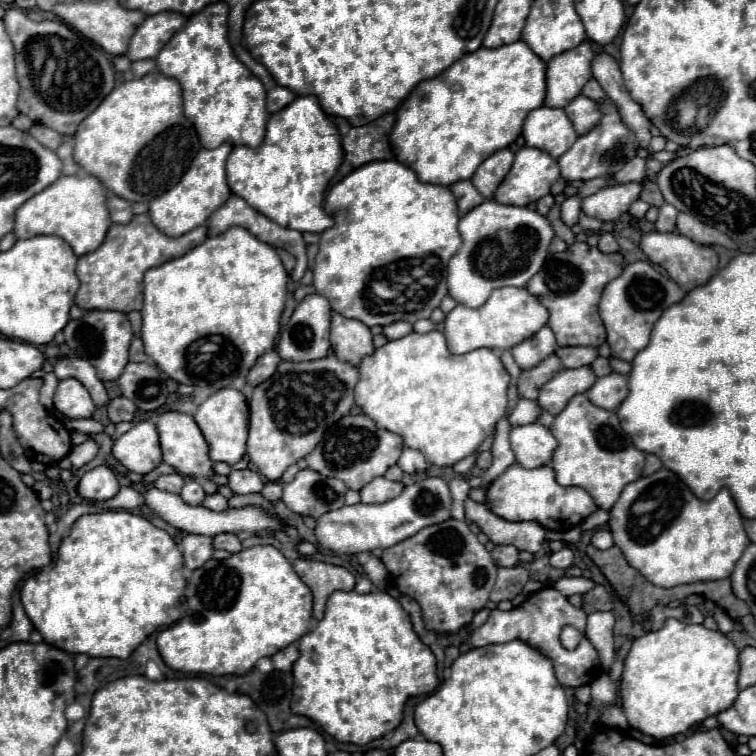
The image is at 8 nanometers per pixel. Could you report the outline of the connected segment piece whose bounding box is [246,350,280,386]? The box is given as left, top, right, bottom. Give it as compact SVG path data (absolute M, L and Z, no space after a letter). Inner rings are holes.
M276 350L266 352L266 354L264 354L262 358L258 358L258 362L252 366L252 370L250 370L250 374L248 374L246 382L248 382L248 384L252 384L252 386L262 384L266 378L270 378L270 376L274 374L274 370L276 370L278 362L280 362L280 356L278 356L278 352L276 352Z

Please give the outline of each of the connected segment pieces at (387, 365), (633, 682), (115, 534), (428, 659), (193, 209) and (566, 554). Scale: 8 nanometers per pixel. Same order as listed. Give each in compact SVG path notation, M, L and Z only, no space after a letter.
M438 330L428 334L412 332L400 340L388 342L382 348L376 348L372 356L366 356L358 368L360 380L356 386L356 406L384 430L400 434L408 448L422 450L426 460L434 466L454 466L458 460L470 456L486 436L494 434L496 422L506 414L510 374L498 354L490 348L478 348L462 356L450 354L446 338Z
M668 618L664 628L636 638L624 660L620 698L628 724L658 740L682 734L734 704L738 672L738 648L722 632Z
M106 510L86 514L74 522L70 534L58 548L56 564L40 570L38 576L30 576L20 590L20 600L44 642L70 654L128 658L152 632L170 626L180 618L178 608L184 588L184 560L170 534L132 512Z
M334 592L328 598L324 618L312 632L298 640L298 650L300 658L294 662L292 670L292 712L308 716L340 742L368 744L376 738L382 738L400 724L408 698L426 696L438 686L438 670L432 650L422 644L412 628L408 612L388 592Z
M222 144L214 150L200 150L180 182L150 202L148 214L154 218L154 226L158 226L158 230L170 236L182 236L194 230L194 226L206 224L208 216L230 198L230 188L226 184L226 158L230 150L232 144Z
M564 546L560 552L552 552L552 554L550 554L550 564L552 564L554 568L566 570L566 568L572 566L572 560L574 560L574 552L572 552L570 546Z

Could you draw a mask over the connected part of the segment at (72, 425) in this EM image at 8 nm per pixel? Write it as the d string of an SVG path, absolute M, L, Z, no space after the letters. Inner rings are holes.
M68 420L66 422L66 428L68 430L78 430L78 432L84 432L84 434L98 434L98 432L104 432L104 424L100 420Z

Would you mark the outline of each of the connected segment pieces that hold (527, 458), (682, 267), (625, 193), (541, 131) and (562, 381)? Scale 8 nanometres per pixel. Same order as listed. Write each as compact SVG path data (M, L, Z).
M532 422L512 428L510 444L520 466L538 468L552 462L552 454L558 446L558 440L548 428L538 422Z
M648 232L642 234L642 242L640 242L642 252L646 254L646 258L658 266L662 266L668 276L686 292L694 290L696 286L706 284L712 274L718 270L718 254L712 246L702 246L692 242L690 238L682 236L682 234L662 234L662 232Z
M644 178L642 182L628 182L628 184L614 184L608 188L602 188L598 194L592 194L584 198L582 212L586 212L592 218L598 218L602 222L606 220L618 220L622 214L628 212L630 204L640 198L642 188L652 178Z
M540 106L528 114L522 136L528 146L546 150L552 158L560 158L578 138L566 112L550 106Z
M590 366L574 368L574 370L560 370L546 386L542 386L538 402L540 406L550 412L552 416L560 414L568 400L576 394L586 392L596 382L596 376Z

